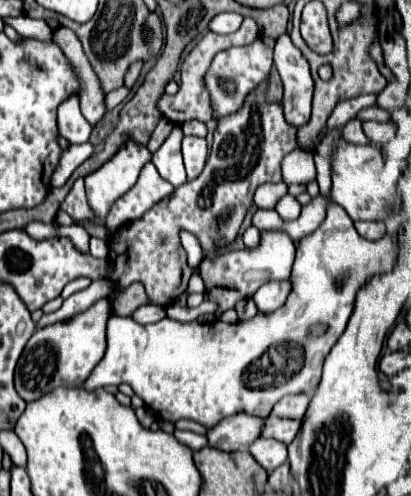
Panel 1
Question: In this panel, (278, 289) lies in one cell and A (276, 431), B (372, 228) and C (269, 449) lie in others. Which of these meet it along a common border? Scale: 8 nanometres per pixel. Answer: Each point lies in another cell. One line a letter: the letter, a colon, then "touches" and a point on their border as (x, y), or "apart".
A: apart
B: apart
C: apart

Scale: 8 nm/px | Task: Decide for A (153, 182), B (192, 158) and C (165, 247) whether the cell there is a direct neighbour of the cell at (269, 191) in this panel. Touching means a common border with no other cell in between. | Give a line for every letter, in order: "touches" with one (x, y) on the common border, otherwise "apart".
A: apart
B: apart
C: touches (263, 184)

